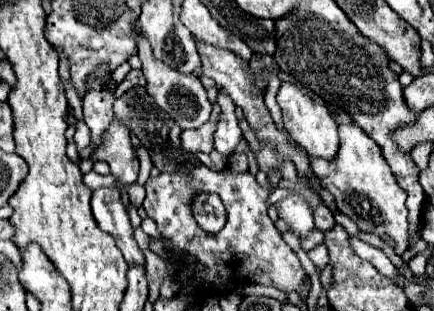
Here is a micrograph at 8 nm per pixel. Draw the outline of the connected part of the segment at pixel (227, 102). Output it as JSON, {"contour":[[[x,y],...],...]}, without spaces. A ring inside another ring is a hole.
{"contour":[[[218,88],[218,104],[222,108],[222,118],[220,118],[220,124],[218,124],[216,132],[214,132],[214,148],[220,154],[230,156],[234,146],[242,138],[242,130],[238,126],[236,114],[234,114],[236,104],[232,102],[232,98],[228,98],[228,94],[222,88]]]}

